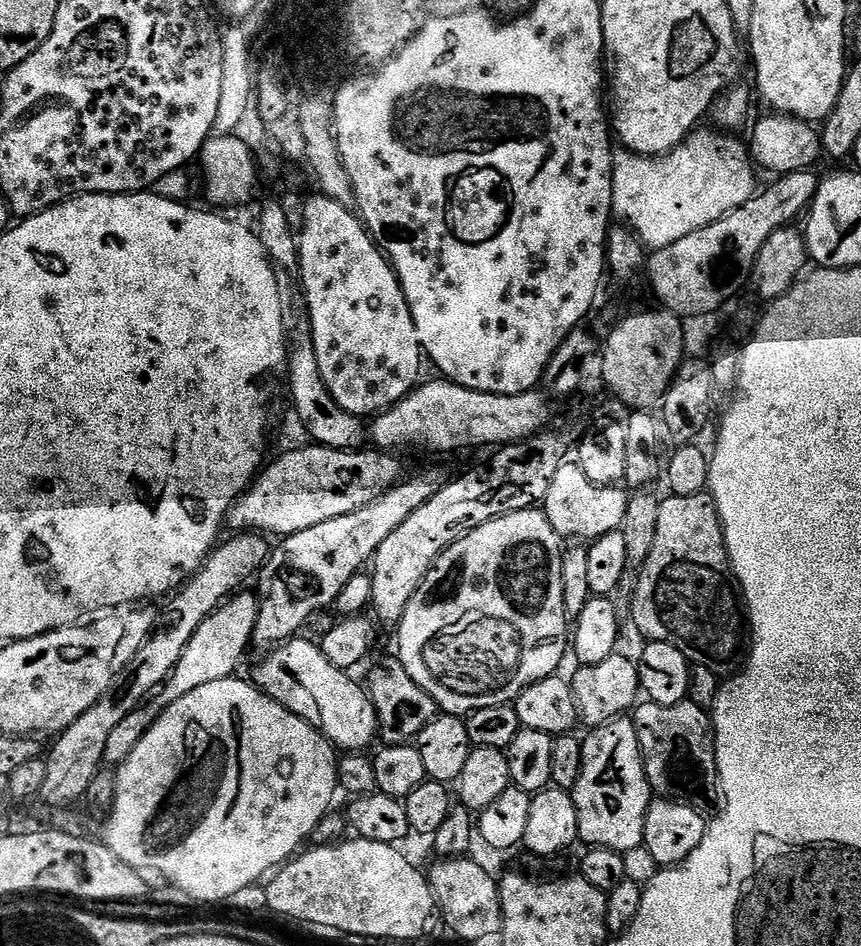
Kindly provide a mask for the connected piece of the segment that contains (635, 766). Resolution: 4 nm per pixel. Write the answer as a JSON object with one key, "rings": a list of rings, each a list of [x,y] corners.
{"rings":[[[617,718],[612,720],[609,724],[602,728],[591,729],[583,737],[582,747],[584,749],[585,757],[592,758],[592,756],[625,756],[628,761],[623,764],[622,761],[616,760],[612,764],[612,768],[616,773],[613,776],[604,776],[604,772],[600,768],[592,768],[583,773],[582,788],[584,784],[585,800],[582,800],[582,812],[580,817],[580,835],[581,841],[585,840],[585,845],[595,846],[597,848],[609,848],[621,854],[629,854],[635,848],[639,849],[644,843],[644,812],[649,808],[650,801],[653,799],[654,793],[648,786],[648,779],[646,778],[646,770],[644,769],[644,761],[640,754],[640,739],[636,733],[636,725],[631,719]]]}

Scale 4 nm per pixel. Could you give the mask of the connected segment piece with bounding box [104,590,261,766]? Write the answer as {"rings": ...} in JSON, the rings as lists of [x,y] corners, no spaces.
{"rings":[[[248,590],[237,591],[231,598],[225,600],[219,608],[215,608],[204,619],[202,626],[198,626],[194,638],[190,638],[186,650],[182,650],[182,658],[176,663],[176,669],[164,681],[159,691],[151,697],[150,703],[128,712],[126,718],[122,718],[122,722],[118,722],[118,726],[114,726],[110,739],[106,742],[105,765],[119,766],[123,764],[124,760],[134,750],[134,746],[138,746],[138,742],[147,732],[148,727],[156,721],[165,708],[170,707],[174,702],[178,702],[178,698],[190,694],[190,690],[198,690],[198,686],[206,686],[206,682],[227,680],[235,673],[232,671],[239,666],[244,651],[250,648],[253,643],[252,631],[255,629],[255,622],[261,605],[255,591],[244,591]]]}

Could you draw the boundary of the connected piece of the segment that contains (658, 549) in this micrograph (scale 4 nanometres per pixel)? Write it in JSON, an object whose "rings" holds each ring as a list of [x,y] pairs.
{"rings":[[[696,492],[693,496],[668,494],[660,500],[654,544],[650,546],[650,554],[637,576],[640,577],[632,596],[632,620],[645,641],[670,642],[678,646],[693,665],[701,664],[713,670],[735,658],[740,643],[746,640],[746,612],[728,562],[720,515],[711,495],[704,492]]]}

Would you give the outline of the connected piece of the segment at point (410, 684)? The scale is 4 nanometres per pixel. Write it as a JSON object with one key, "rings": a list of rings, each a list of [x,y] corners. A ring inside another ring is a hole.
{"rings":[[[398,658],[384,660],[373,666],[366,691],[372,698],[372,705],[376,707],[378,736],[381,741],[385,740],[385,745],[404,746],[407,740],[408,743],[415,741],[421,730],[438,715],[434,698],[430,698],[430,694],[426,694],[426,690],[422,690],[422,686],[418,686],[410,674],[406,674],[406,666],[402,666]]]}

